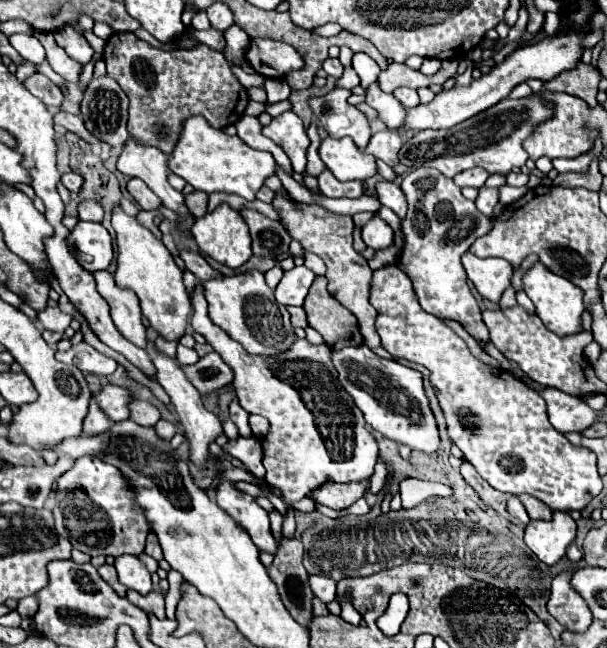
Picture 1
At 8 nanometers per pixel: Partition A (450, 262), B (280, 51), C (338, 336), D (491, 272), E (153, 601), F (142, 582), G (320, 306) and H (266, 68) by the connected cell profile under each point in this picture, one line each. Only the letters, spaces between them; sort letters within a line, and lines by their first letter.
A
B H
C G
D
E
F

